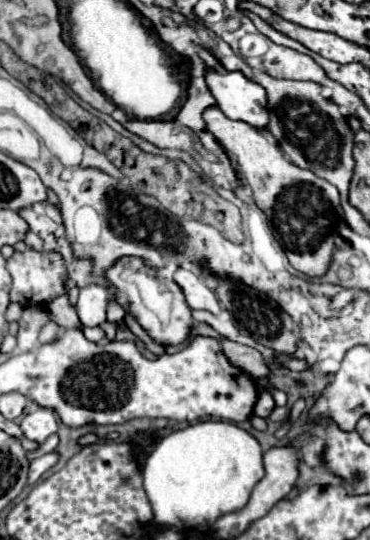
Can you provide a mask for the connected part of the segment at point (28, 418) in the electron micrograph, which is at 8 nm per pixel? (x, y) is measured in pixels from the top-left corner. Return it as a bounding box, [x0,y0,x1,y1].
[21,407,57,443]

